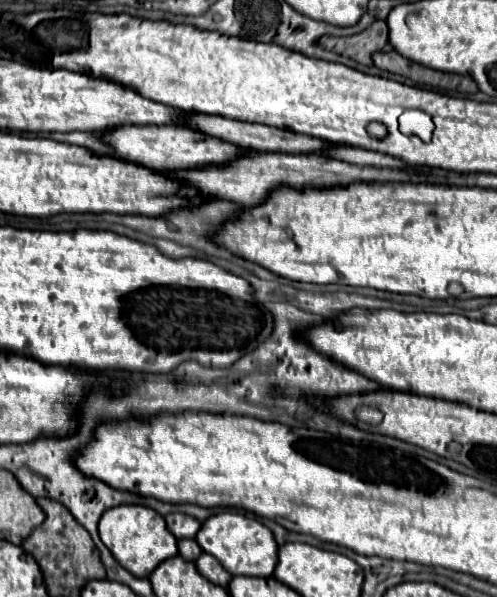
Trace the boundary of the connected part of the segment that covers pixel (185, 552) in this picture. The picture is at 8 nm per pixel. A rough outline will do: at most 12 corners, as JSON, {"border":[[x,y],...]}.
{"border":[[193,539],[177,541],[179,555],[195,561],[201,555]]}

